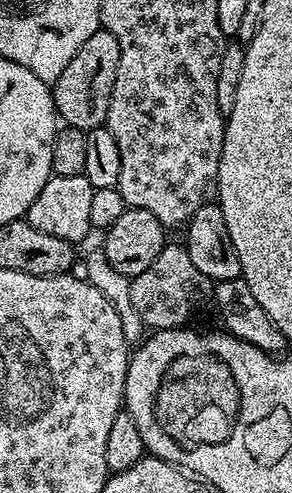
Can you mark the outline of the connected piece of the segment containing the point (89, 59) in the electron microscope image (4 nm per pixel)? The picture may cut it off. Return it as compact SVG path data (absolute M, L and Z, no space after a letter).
M99 28L78 47L78 55L62 70L62 75L51 86L59 120L64 125L82 130L99 129L107 122L110 95L114 93L114 79L118 75L120 44L110 31Z

